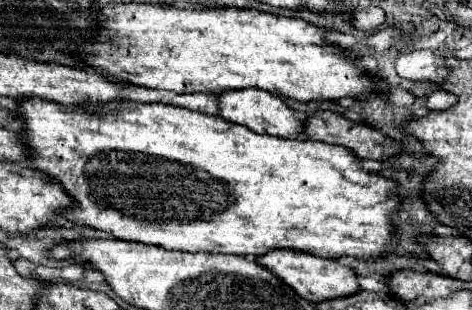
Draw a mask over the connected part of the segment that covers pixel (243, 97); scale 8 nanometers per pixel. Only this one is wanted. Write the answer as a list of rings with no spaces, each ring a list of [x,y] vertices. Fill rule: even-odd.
[[[238,89],[238,91],[228,91],[218,95],[218,115],[230,123],[244,125],[252,129],[254,133],[266,133],[274,137],[284,137],[284,139],[298,139],[302,137],[302,121],[294,117],[294,111],[286,107],[286,103],[262,89]]]

